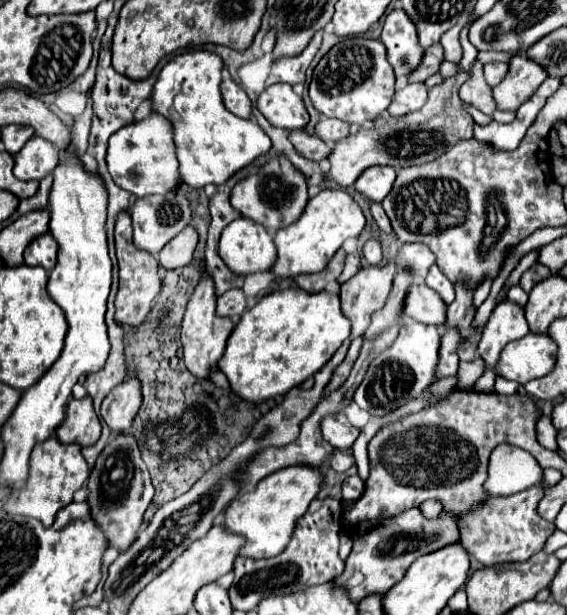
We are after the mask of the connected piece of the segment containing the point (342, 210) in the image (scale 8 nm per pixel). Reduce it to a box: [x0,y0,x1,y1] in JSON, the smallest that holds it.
[271,189,365,277]

